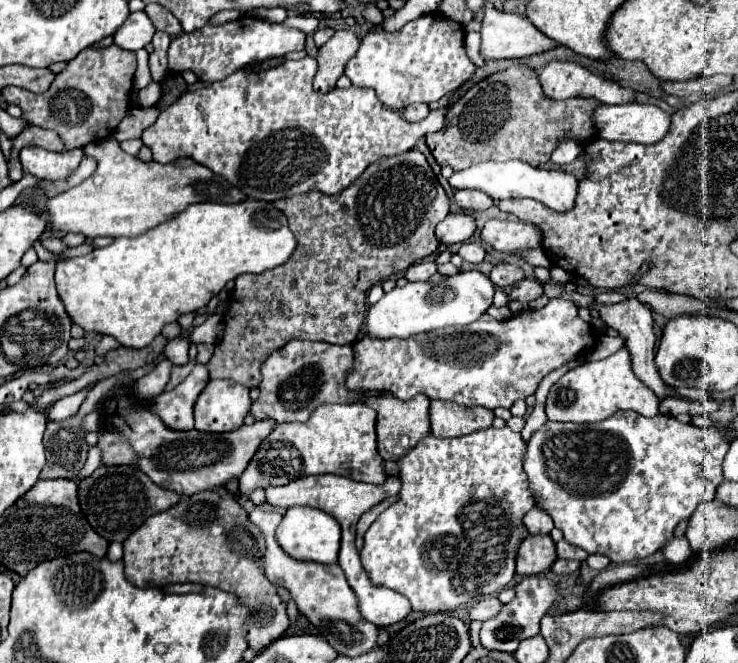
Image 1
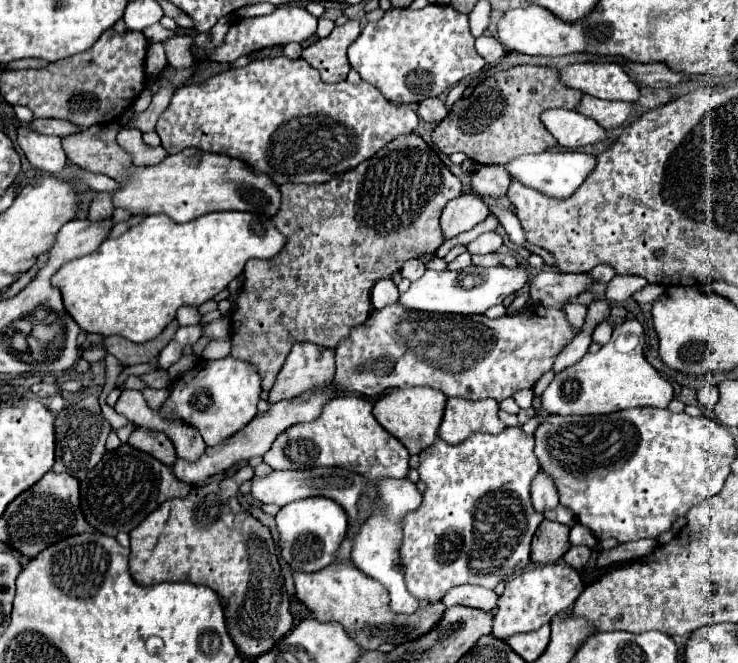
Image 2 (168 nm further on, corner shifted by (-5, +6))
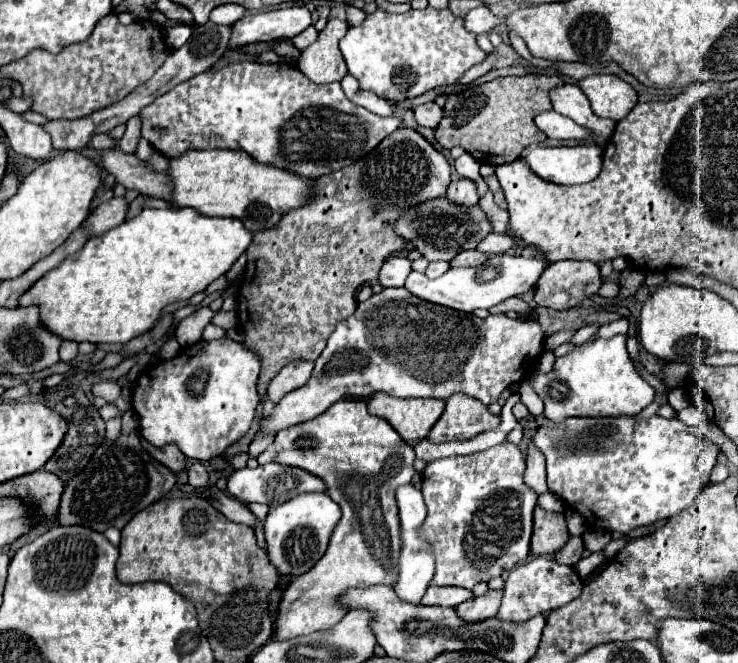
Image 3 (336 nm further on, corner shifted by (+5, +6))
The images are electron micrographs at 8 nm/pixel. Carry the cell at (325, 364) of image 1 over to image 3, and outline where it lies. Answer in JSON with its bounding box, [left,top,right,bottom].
[268,360,314,402]

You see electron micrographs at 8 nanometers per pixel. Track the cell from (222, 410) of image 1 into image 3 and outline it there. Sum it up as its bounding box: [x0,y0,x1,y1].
[132,338,260,460]

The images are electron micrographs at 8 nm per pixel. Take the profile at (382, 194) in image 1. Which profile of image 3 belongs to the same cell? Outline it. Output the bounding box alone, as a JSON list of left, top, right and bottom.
[238,128,448,396]

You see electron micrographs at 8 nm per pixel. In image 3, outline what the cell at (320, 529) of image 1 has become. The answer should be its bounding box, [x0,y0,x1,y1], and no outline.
[264,492,340,576]

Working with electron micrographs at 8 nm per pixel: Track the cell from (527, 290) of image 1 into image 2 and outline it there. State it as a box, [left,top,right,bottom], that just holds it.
[528,270,592,304]

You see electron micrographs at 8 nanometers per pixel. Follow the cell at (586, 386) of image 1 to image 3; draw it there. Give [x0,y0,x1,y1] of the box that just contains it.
[528,336,654,422]

